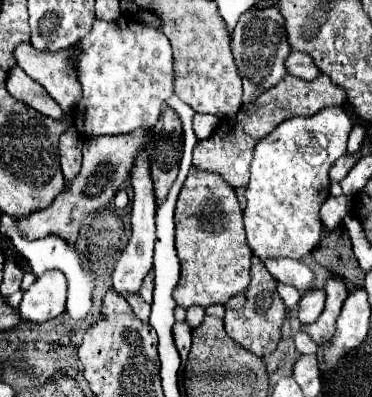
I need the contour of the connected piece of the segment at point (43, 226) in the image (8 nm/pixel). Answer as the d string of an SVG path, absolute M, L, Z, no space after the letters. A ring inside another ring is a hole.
M132 131L126 135L106 135L106 137L88 137L84 141L84 159L82 159L82 169L80 173L66 183L64 191L58 195L56 201L52 201L46 209L40 209L32 213L28 219L22 219L20 227L28 239L38 239L46 235L60 235L66 241L74 243L82 225L82 219L94 211L104 207L114 193L122 187L122 183L130 175L130 167L134 163L134 157L140 147L148 147L150 139L154 133L142 133L142 131Z

